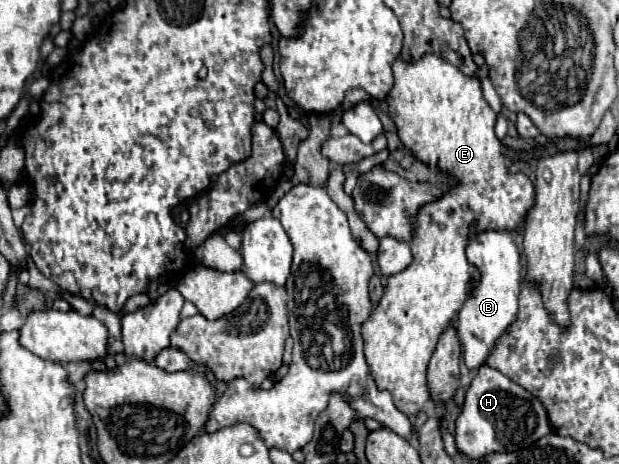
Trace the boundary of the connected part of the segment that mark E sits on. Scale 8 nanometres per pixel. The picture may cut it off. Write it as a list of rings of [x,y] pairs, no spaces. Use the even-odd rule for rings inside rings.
[[[423,54],[413,62],[397,58],[393,62],[393,76],[395,84],[385,102],[401,142],[421,162],[439,166],[459,180],[459,186],[451,188],[441,200],[425,204],[419,210],[415,218],[417,232],[411,242],[413,262],[405,270],[389,276],[381,302],[363,324],[365,358],[377,388],[391,392],[395,406],[405,416],[413,418],[431,400],[431,392],[427,388],[427,364],[435,352],[439,334],[447,328],[447,324],[455,318],[457,310],[467,300],[467,284],[473,276],[477,276],[477,270],[465,258],[471,222],[477,222],[477,230],[515,230],[533,206],[535,190],[525,174],[507,172],[505,157],[501,154],[501,142],[495,136],[497,112],[485,102],[477,76],[461,74],[457,66],[445,62],[439,54]]]

